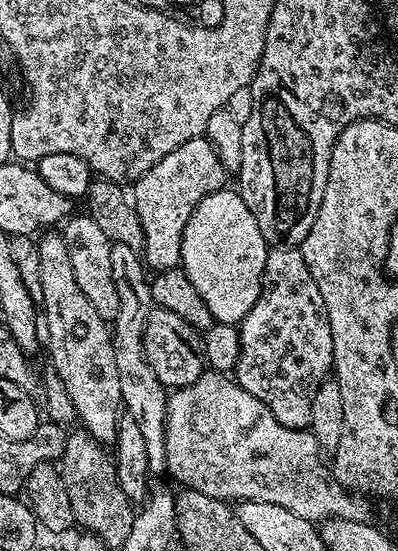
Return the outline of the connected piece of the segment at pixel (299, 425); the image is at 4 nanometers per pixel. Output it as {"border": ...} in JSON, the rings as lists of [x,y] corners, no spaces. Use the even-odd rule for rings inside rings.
{"border":[[[273,246],[266,256],[264,279],[258,300],[248,315],[238,323],[240,331],[240,355],[234,371],[236,383],[250,396],[258,396],[266,408],[274,414],[274,420],[286,428],[303,430],[310,420],[311,398],[320,383],[329,377],[332,370],[332,337],[322,292],[310,276],[299,249],[291,246]]]}

